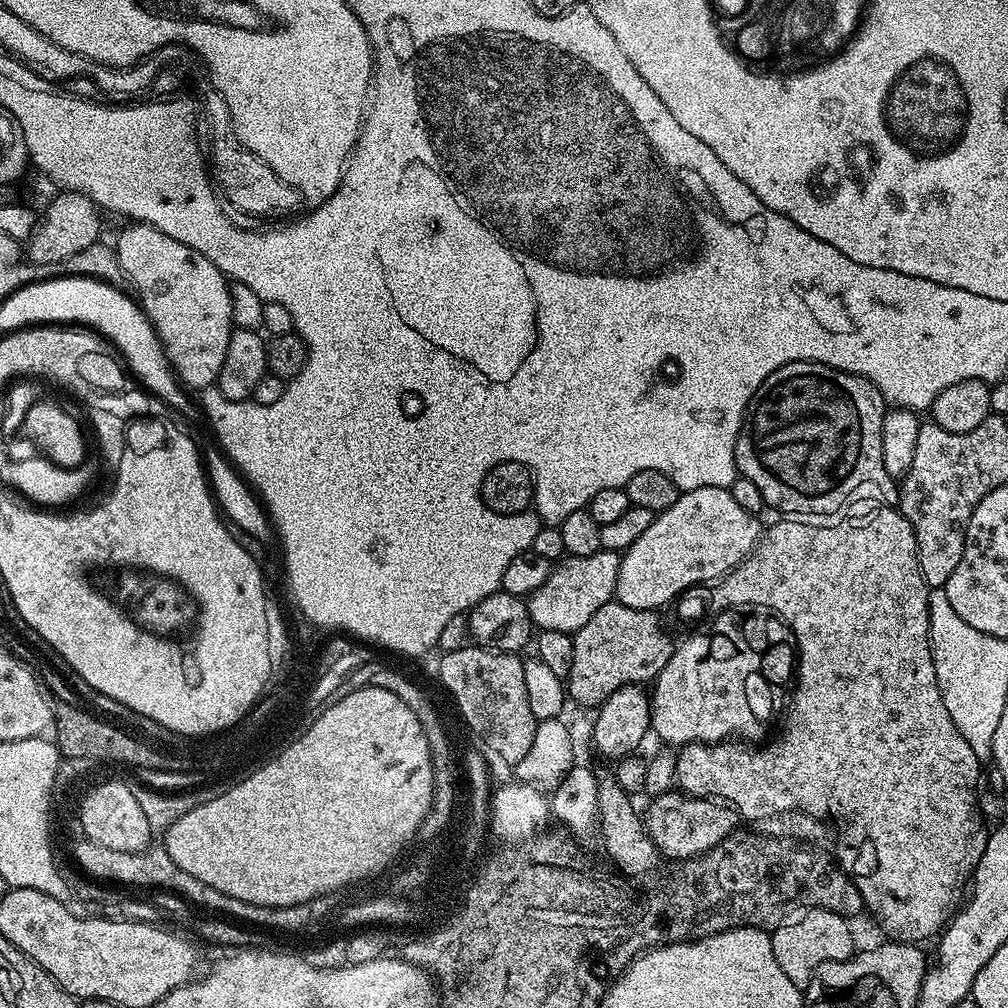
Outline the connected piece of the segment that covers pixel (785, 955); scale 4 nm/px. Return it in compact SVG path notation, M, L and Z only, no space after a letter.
M805 908L798 922L779 925L771 929L770 935L778 966L782 966L786 978L790 978L790 982L794 982L794 986L801 990L807 989L818 966L835 960L850 960L854 955L847 919L825 908Z

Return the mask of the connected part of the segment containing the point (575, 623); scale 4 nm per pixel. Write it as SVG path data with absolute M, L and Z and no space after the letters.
M601 550L589 556L574 556L557 563L549 571L546 582L542 582L542 586L538 586L538 590L527 597L528 613L533 625L545 632L558 630L569 634L586 626L586 622L594 618L599 608L615 597L620 558L619 552Z

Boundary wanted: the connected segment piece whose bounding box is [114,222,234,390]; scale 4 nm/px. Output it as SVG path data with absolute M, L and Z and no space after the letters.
M132 222L127 226L129 228L114 240L116 257L124 271L125 281L136 287L135 299L152 323L177 381L184 386L189 384L195 390L213 387L219 381L222 362L226 362L226 346L234 331L229 281L218 270L218 266L210 262L210 258L170 238L170 234L162 234L162 230L143 222Z

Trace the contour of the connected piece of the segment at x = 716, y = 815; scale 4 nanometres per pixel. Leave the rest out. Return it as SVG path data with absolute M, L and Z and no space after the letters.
M669 790L651 797L648 813L643 813L644 827L648 836L665 857L673 856L676 862L683 862L708 852L737 831L738 816L729 805L712 798L686 796L676 790Z

